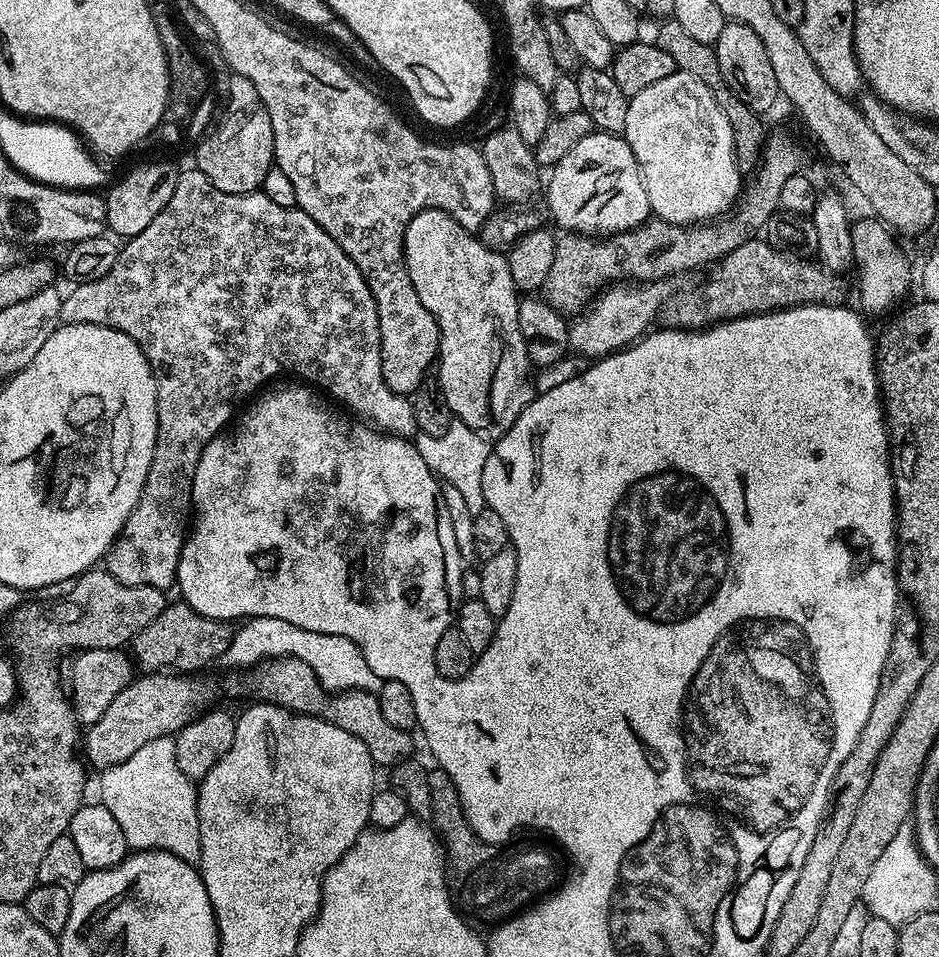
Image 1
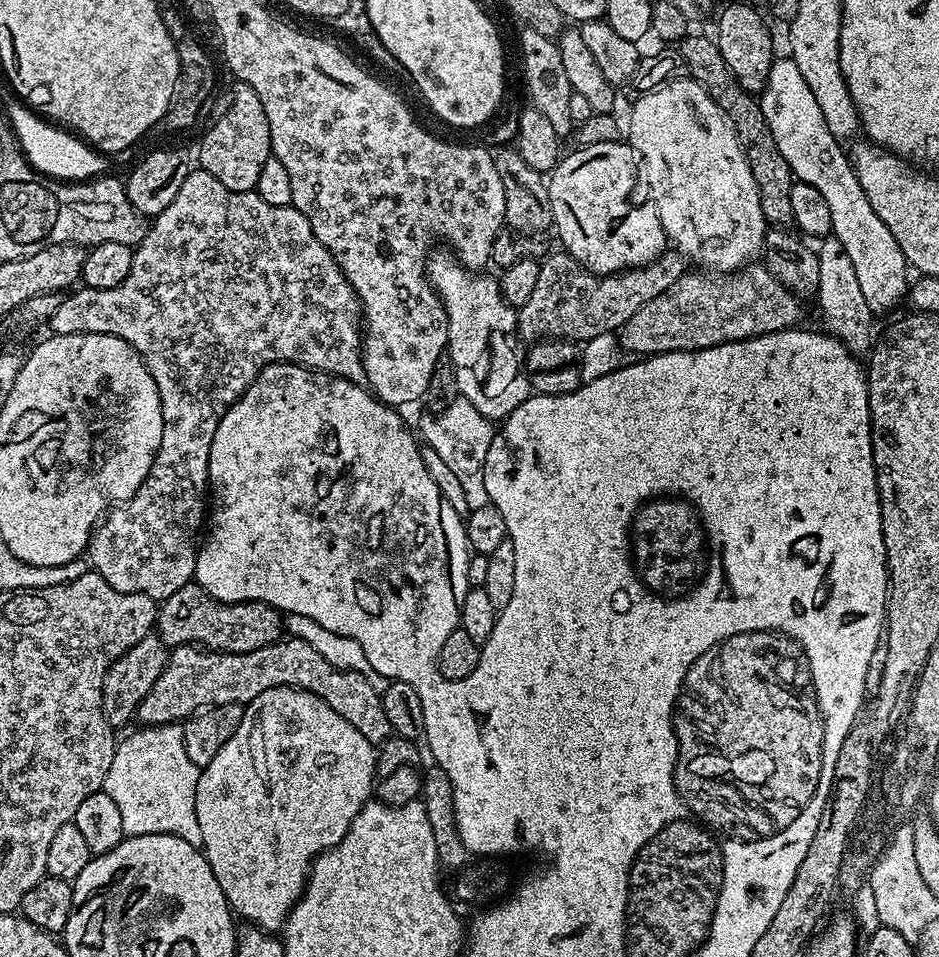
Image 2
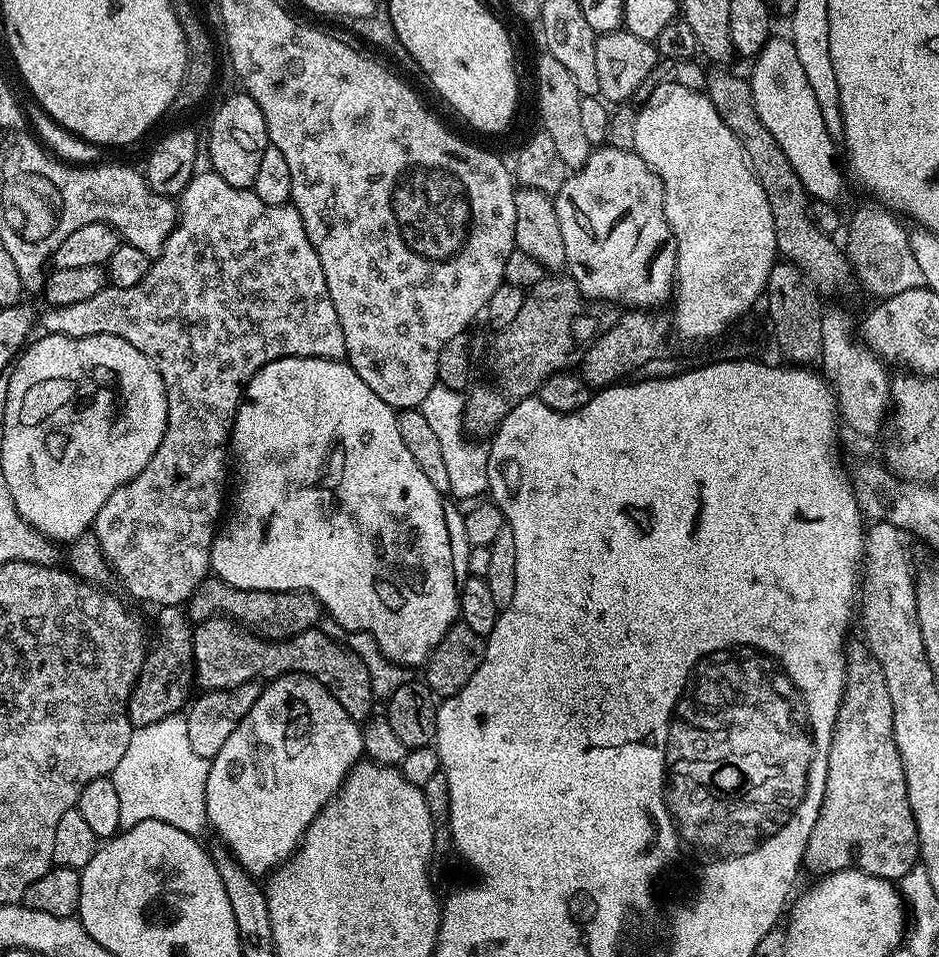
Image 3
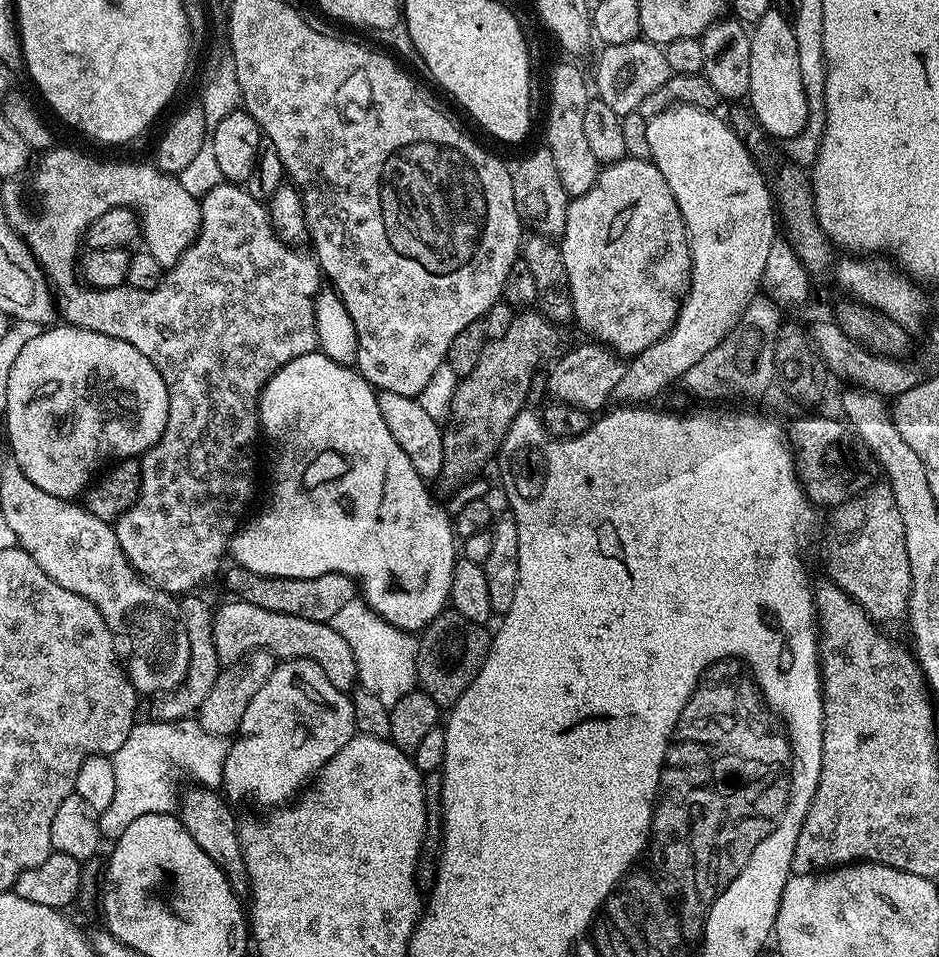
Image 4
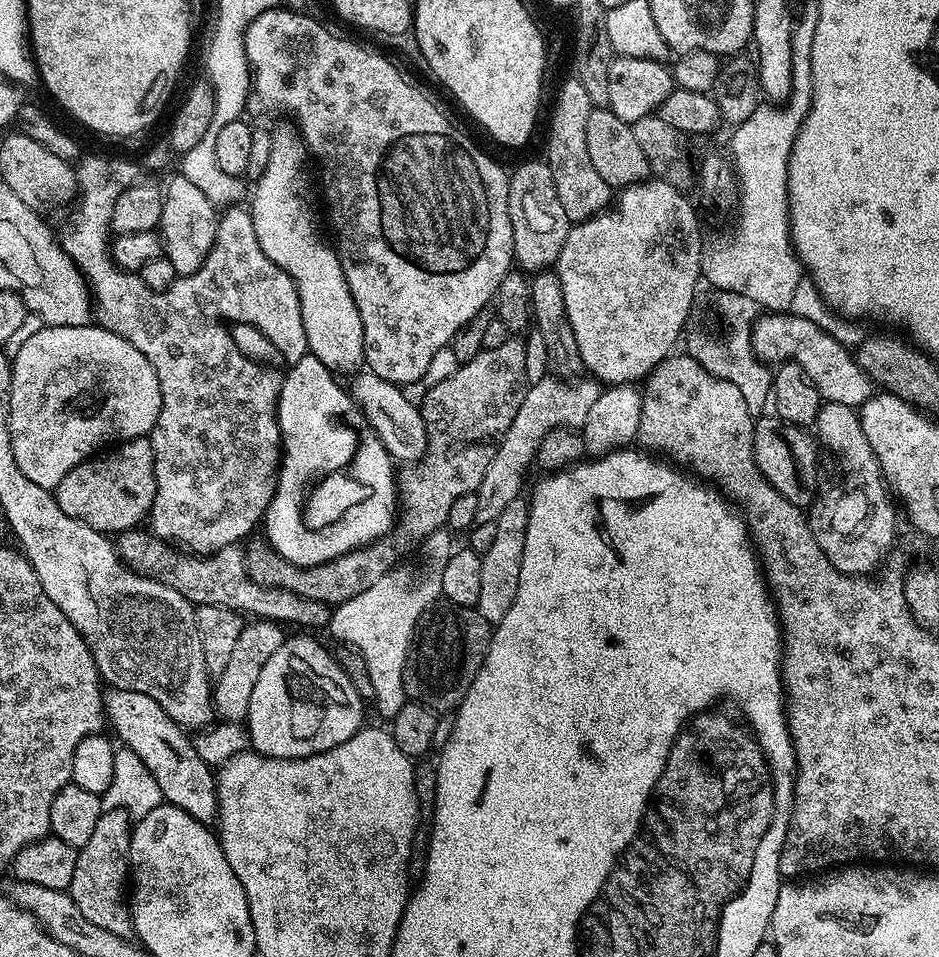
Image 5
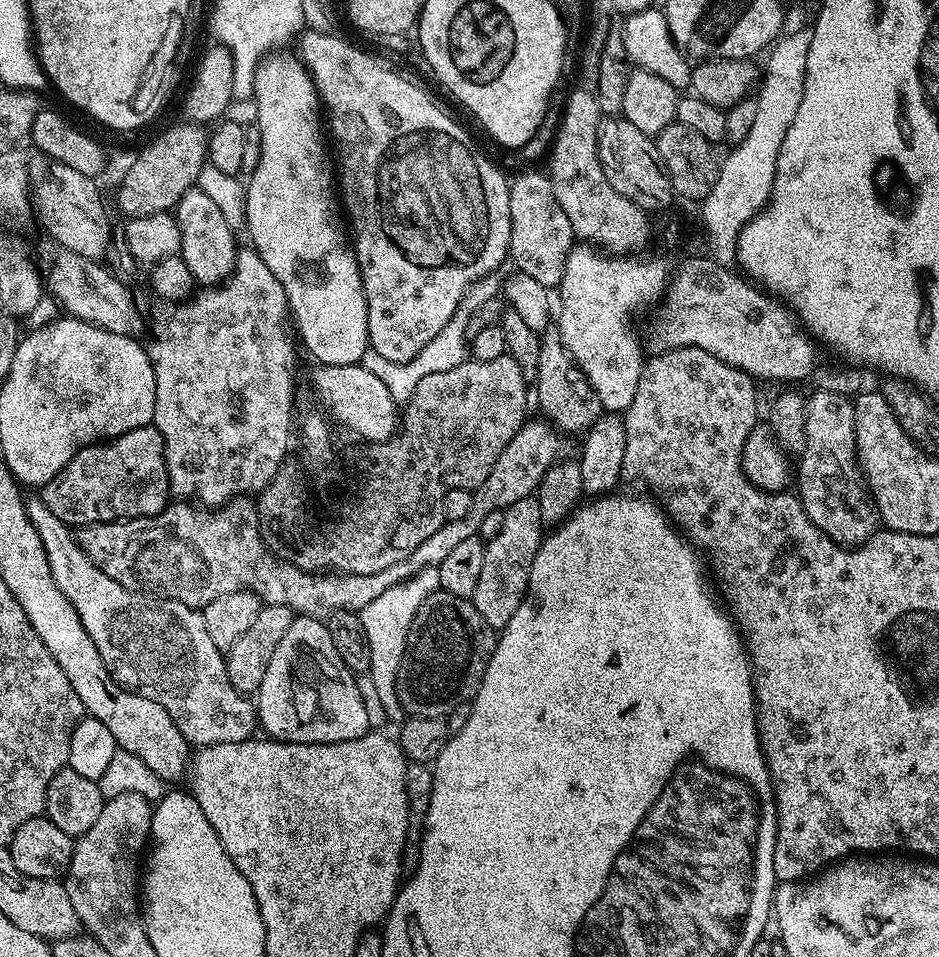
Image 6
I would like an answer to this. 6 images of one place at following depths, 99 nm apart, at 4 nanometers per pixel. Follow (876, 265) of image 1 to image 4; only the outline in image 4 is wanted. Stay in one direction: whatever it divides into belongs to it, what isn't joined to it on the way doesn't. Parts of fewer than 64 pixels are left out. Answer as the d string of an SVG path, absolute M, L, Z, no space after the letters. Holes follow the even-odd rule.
M779 10L762 14L762 18L751 29L750 35L750 90L746 100L756 123L769 137L777 136L781 142L787 142L796 136L808 124L806 90L802 90L802 69L798 67L798 38L791 19L788 20Z

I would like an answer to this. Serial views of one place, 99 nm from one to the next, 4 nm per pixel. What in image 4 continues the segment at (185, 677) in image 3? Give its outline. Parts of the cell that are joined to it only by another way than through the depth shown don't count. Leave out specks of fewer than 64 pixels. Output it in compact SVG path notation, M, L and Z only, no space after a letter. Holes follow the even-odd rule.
M188 594L179 601L180 623L183 624L188 641L190 642L190 666L186 678L176 689L174 694L164 694L159 697L160 700L153 706L151 715L155 719L165 722L184 722L189 718L188 715L199 713L202 702L210 695L210 689L218 678L222 670L222 665L216 647L214 646L214 630L212 629L213 605L208 605L200 597L200 594Z

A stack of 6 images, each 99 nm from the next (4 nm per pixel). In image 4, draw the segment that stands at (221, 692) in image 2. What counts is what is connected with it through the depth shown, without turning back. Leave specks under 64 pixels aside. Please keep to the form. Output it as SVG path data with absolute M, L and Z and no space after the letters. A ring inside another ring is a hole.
M228 598L221 608L212 613L214 646L221 665L237 664L251 652L267 650L281 661L309 660L318 666L330 678L332 685L344 691L351 691L357 683L357 662L353 650L346 643L346 638L332 628L331 623L323 624L308 618L294 618L293 615L278 614L272 610L262 610L239 598Z

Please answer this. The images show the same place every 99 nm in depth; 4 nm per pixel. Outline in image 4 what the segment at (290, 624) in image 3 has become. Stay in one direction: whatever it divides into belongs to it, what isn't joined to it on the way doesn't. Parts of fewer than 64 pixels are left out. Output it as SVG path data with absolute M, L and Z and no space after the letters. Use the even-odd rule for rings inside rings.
M232 566L228 573L225 571L224 584L229 588L229 593L235 594L239 599L250 602L254 606L262 606L262 610L272 610L278 614L293 615L294 618L308 618L314 622L329 623L334 618L334 614L338 614L338 610L342 610L342 606L346 606L346 602L357 599L357 585L348 576L342 574L322 574L318 578L310 578L309 580L273 580L267 576L259 576L253 572L248 572L245 568Z

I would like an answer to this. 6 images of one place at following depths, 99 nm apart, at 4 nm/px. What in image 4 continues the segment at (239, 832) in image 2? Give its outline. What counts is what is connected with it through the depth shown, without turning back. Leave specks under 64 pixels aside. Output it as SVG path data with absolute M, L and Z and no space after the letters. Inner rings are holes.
M309 660L277 663L266 686L246 706L240 730L229 743L223 795L232 802L257 800L267 810L287 805L355 735L352 697L332 685L322 666Z

